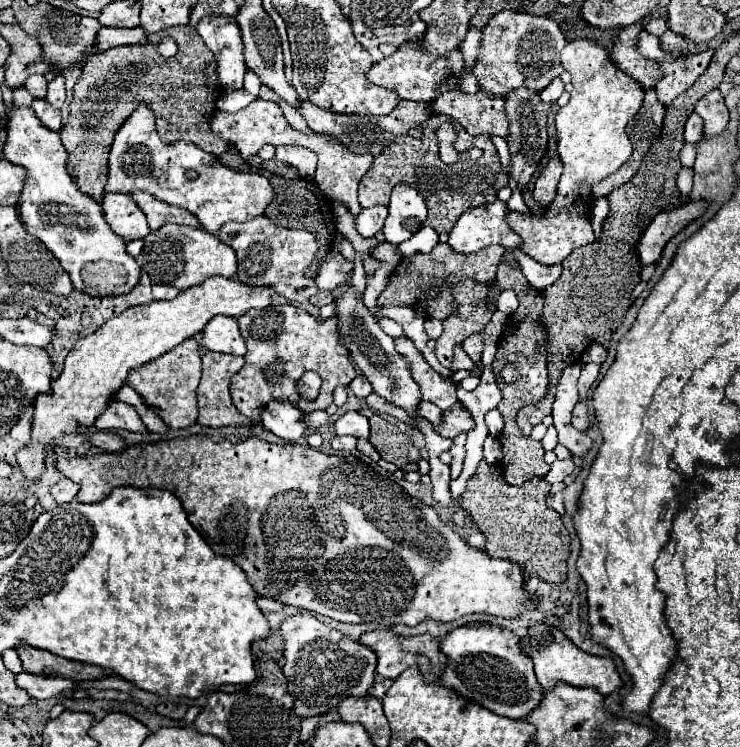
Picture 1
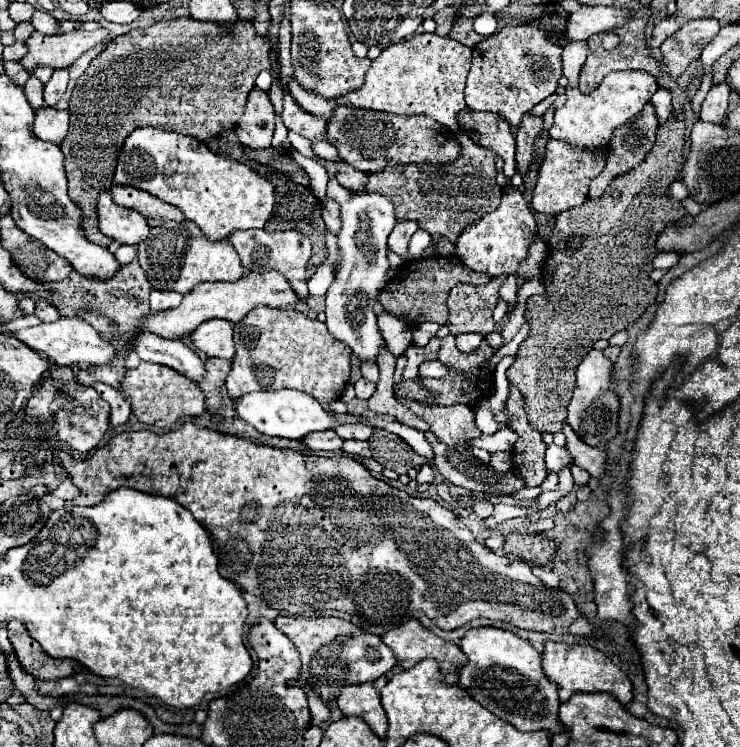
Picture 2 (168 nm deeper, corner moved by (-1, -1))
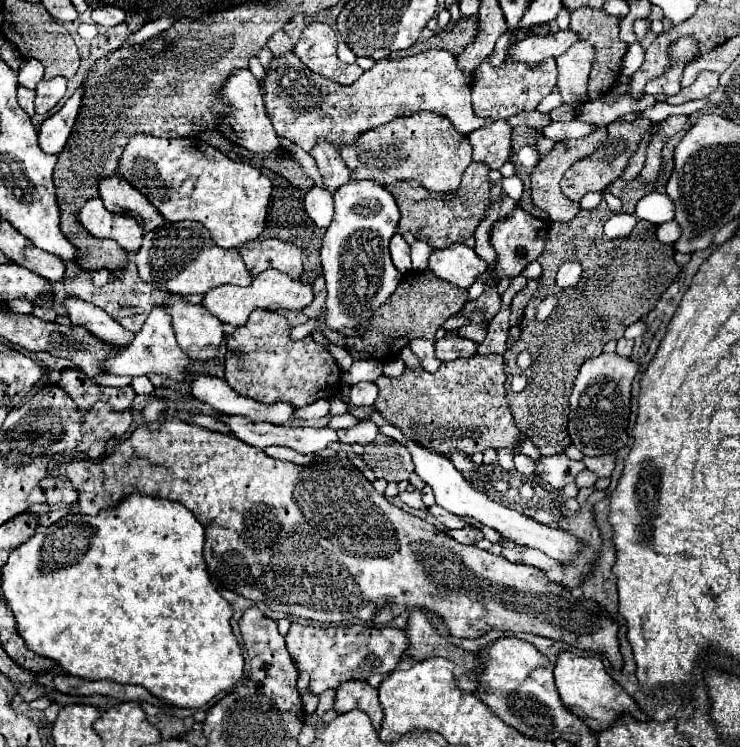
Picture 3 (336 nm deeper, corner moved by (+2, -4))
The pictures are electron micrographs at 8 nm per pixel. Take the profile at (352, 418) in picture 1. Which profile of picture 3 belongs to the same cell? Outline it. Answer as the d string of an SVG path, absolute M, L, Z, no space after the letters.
M360 421L356 427L352 429L344 429L338 431L338 439L342 443L360 443L360 445L368 445L374 441L374 437L378 435L378 427L372 421Z

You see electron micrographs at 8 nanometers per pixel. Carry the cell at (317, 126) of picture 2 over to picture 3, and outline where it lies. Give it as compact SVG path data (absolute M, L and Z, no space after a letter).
M318 141L318 145L314 145L310 155L316 159L320 173L324 177L324 185L328 187L330 193L334 193L346 181L350 181L350 171L346 169L346 165L340 159L340 153L338 153L338 149L334 149L334 145L326 145L326 141Z

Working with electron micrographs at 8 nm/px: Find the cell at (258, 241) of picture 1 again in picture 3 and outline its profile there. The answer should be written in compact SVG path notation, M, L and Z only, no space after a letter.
M280 239L246 241L240 247L240 255L250 275L258 275L260 271L274 267L296 281L304 273L302 251L288 241L280 241Z

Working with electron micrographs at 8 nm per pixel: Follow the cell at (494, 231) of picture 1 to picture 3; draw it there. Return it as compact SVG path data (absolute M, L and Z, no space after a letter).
M514 205L512 215L496 221L490 229L490 245L496 251L496 265L490 271L490 275L498 281L498 279L514 279L518 277L528 263L536 261L536 257L542 253L544 243L546 243L546 235L548 235L548 223L542 219L532 217L530 213L526 213L520 205Z

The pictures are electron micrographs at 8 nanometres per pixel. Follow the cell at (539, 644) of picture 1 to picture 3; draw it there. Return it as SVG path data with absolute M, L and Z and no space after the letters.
M560 651L556 667L554 667L554 677L556 677L556 687L558 687L564 707L576 717L580 717L590 729L600 731L600 729L610 727L620 713L630 713L633 717L639 718L639 721L648 719L644 712L638 711L636 701L622 689L622 685L618 685L606 673L598 657L578 657L570 651Z

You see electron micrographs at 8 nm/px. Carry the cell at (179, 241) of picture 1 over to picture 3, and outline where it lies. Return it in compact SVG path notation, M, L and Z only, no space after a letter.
M194 221L166 223L154 231L144 233L142 247L136 251L136 265L142 281L172 295L206 293L208 289L226 283L242 287L252 283L252 275L246 271L238 249L222 249L214 245L208 231Z

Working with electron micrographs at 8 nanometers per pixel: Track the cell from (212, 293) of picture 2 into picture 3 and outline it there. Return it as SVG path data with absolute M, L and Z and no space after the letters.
M266 269L262 273L258 273L254 279L252 279L252 285L248 287L238 287L238 285L220 285L220 287L214 287L210 289L204 299L202 299L202 305L212 313L216 315L222 323L230 323L234 327L242 325L248 315L254 311L254 309L270 309L270 311L278 311L278 309L288 309L288 311L300 311L304 309L308 303L312 301L312 287L306 285L306 283L300 283L300 281L292 281L288 275L276 271L276 269Z

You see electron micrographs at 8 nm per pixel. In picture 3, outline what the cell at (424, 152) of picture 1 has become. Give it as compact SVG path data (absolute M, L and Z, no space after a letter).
M472 161L462 175L462 185L458 187L458 193L430 193L428 189L422 189L422 185L416 181L398 181L394 185L388 185L386 189L394 193L402 215L398 223L398 233L412 231L420 241L428 243L434 249L446 249L446 245L454 243L474 247L474 231L484 219L486 209L490 207L488 173L490 167L486 163Z

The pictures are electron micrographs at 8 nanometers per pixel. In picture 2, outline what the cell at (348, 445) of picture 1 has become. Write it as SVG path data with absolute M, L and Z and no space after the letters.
M335 430L311 432L305 438L301 438L301 442L305 442L307 448L311 450L339 450L343 444L343 440L335 434Z

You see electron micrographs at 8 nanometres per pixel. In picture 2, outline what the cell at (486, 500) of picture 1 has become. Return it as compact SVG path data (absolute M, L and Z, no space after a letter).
M507 534L505 552L529 562L531 566L543 566L553 558L555 542L543 538L541 534L529 534L529 536Z

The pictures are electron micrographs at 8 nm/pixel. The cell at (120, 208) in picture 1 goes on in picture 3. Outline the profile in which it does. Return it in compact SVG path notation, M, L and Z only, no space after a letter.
M94 197L86 201L86 205L78 213L80 223L100 239L114 239L124 251L134 253L138 251L142 243L142 227L134 217L128 217L126 213L110 213L100 197Z

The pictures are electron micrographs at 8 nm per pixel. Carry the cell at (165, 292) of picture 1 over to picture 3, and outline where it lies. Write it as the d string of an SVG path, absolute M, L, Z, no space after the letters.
M154 305L146 323L142 325L142 329L136 333L136 341L128 347L128 349L120 349L118 353L106 357L106 361L102 361L102 369L110 375L150 375L150 373L160 373L164 377L176 379L176 381L186 381L190 375L206 371L204 365L194 367L194 363L180 351L174 335L170 335L170 313L166 313L164 305Z

